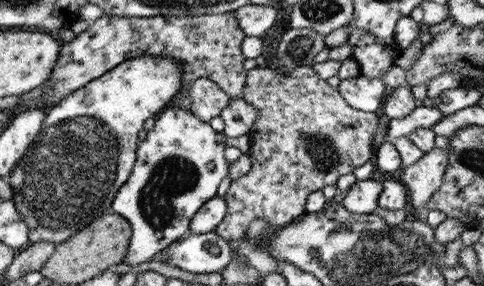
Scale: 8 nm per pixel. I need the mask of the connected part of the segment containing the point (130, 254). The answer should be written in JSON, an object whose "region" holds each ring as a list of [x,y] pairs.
{"region":[[[172,105],[169,108],[163,109],[155,117],[155,125],[153,129],[149,130],[145,139],[138,143],[136,162],[134,163],[130,176],[127,178],[127,181],[119,188],[113,203],[109,207],[111,212],[122,215],[130,223],[132,229],[129,249],[125,257],[127,263],[130,263],[134,266],[139,265],[140,263],[145,263],[145,261],[153,259],[156,253],[159,253],[159,251],[165,249],[165,247],[167,247],[172,241],[181,240],[183,237],[189,234],[191,218],[195,215],[195,213],[197,213],[197,211],[199,211],[201,206],[205,205],[207,201],[210,201],[217,196],[217,190],[220,186],[220,183],[222,180],[228,177],[230,163],[225,160],[225,156],[223,155],[223,151],[225,151],[226,147],[222,140],[223,137],[224,134],[213,130],[209,122],[201,121],[189,110],[179,108],[178,106]]]}

